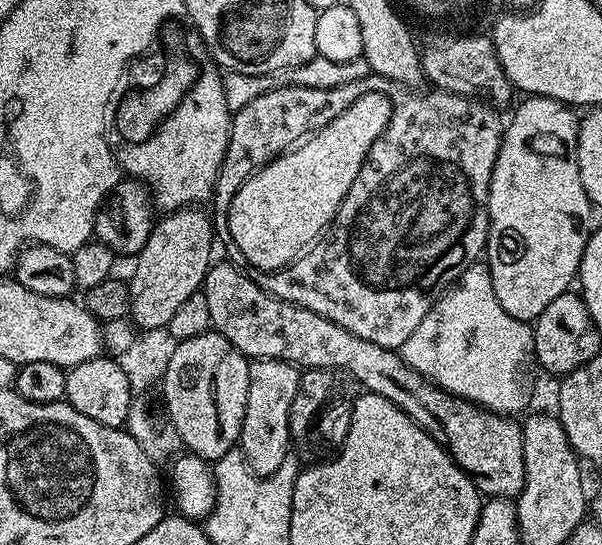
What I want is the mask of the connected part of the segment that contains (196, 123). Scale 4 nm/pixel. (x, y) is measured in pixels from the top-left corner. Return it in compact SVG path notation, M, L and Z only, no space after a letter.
M204 71L204 81L192 89L192 97L180 105L180 113L164 125L164 133L160 133L156 141L148 141L148 145L140 145L140 149L124 153L121 170L129 178L148 186L157 210L200 207L211 198L216 176L226 155L233 114L226 103L221 74L216 73Z

